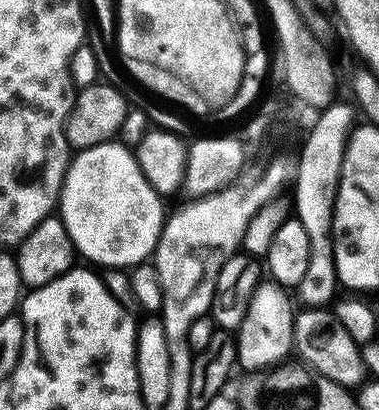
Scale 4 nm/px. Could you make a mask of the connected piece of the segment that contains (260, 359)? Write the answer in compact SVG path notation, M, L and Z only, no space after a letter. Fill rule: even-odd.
M274 281L260 282L249 301L249 309L237 329L235 348L239 354L237 363L244 372L261 371L274 367L292 354L295 345L296 308L291 308L288 288Z

